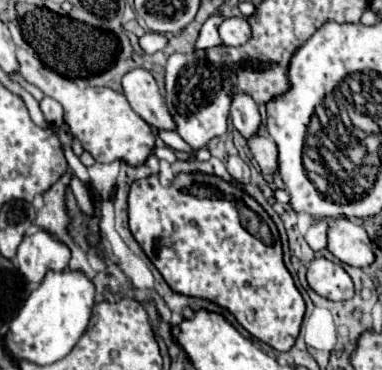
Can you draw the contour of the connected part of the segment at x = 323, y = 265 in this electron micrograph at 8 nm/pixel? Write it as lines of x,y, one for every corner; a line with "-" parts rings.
315,258
309,264
307,282
319,296
333,302
343,302
353,296
351,276
339,264
325,258

